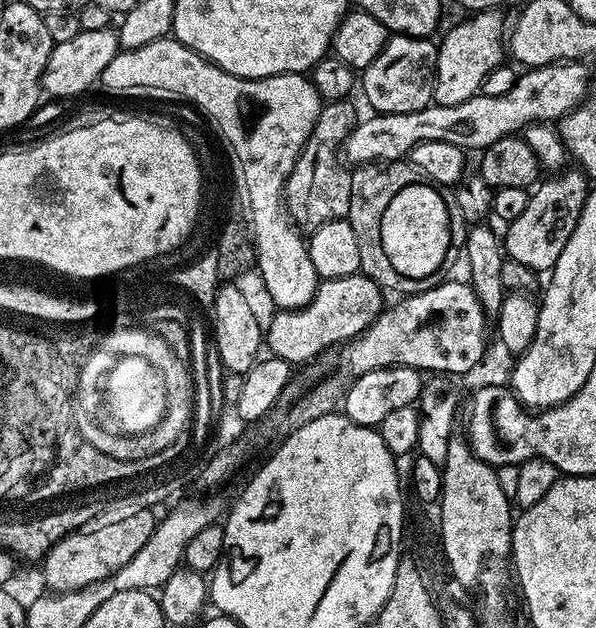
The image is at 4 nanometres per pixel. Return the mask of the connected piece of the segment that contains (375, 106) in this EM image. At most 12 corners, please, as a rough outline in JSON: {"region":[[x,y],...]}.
{"region":[[392,34],[361,71],[372,112],[413,113],[435,97],[439,48]]}

